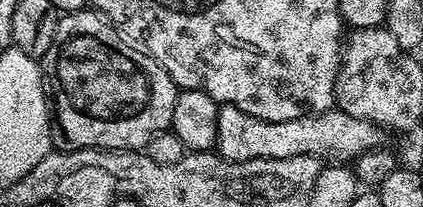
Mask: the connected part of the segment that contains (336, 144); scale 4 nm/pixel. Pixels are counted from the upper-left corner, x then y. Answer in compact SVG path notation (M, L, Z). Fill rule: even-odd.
M220 105L216 115L216 139L218 153L228 161L248 161L251 157L269 157L272 163L279 163L288 157L308 155L321 159L355 159L369 149L381 144L381 130L352 117L343 111L320 112L315 115L300 116L289 121L263 121L243 113L233 105Z

